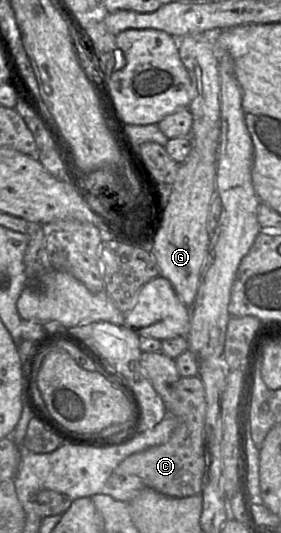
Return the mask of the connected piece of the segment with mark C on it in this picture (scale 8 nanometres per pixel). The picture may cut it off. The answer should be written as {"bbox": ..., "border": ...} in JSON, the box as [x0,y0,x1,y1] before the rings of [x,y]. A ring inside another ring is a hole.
{"bbox":[108,377,206,498],"border":[[[181,377],[176,383],[176,408],[172,414],[178,417],[178,426],[167,442],[134,453],[123,460],[108,479],[108,485],[116,477],[138,476],[146,487],[163,495],[183,498],[201,494],[203,490],[204,421],[206,414],[205,388],[200,377]]]}

